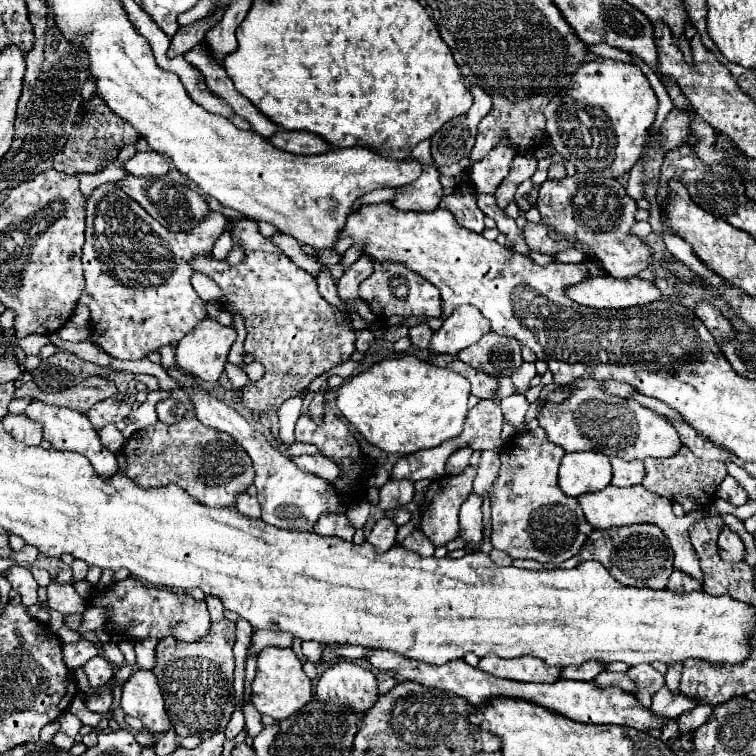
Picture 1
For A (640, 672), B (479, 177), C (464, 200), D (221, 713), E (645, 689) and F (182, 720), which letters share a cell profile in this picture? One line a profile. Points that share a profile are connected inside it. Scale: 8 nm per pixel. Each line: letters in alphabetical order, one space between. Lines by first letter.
A E
B
C
D F

